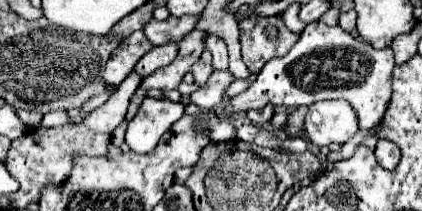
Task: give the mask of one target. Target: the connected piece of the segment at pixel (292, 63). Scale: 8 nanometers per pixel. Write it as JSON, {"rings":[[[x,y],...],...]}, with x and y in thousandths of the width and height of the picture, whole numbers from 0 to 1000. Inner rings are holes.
{"rings":[[[739,104],[720,133],[711,190],[697,227],[668,265],[645,275],[626,303],[611,370],[578,427],[573,445],[540,474],[531,521],[474,521],[464,493],[441,502],[441,540],[464,559],[464,616],[498,654],[498,682],[545,673],[559,654],[559,607],[550,588],[550,550],[564,531],[583,531],[592,512],[616,521],[635,483],[645,502],[682,502],[711,512],[735,502],[754,474],[791,474],[810,464],[829,483],[844,521],[844,559],[853,578],[853,616],[877,616],[891,578],[905,569],[915,502],[929,445],[929,322],[934,256],[929,227],[891,237],[872,199],[834,180],[806,123],[773,123],[763,104]]]}

